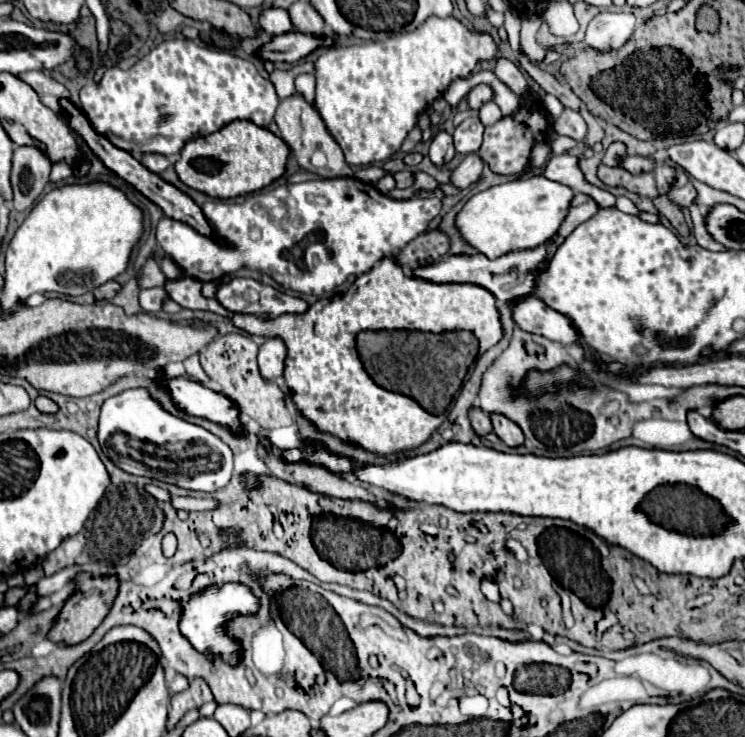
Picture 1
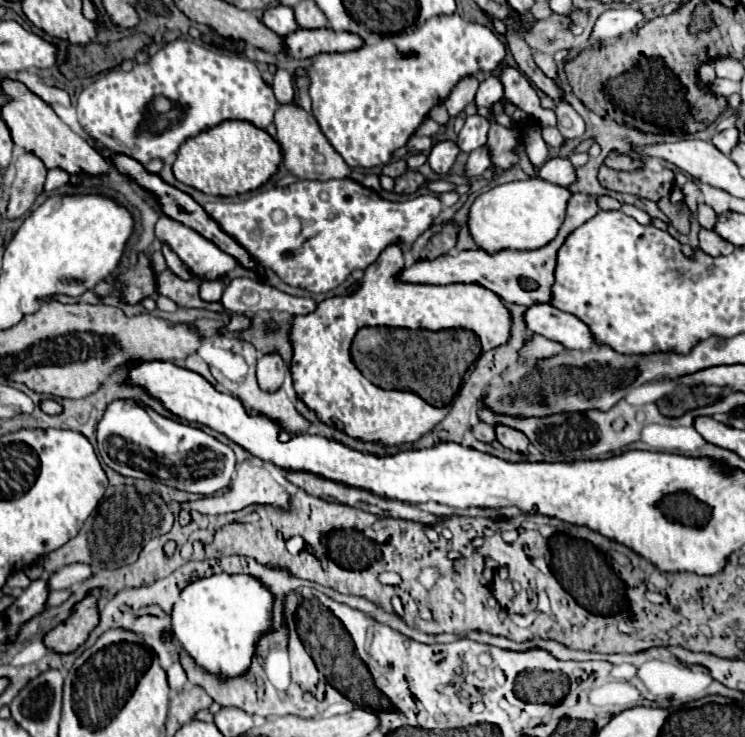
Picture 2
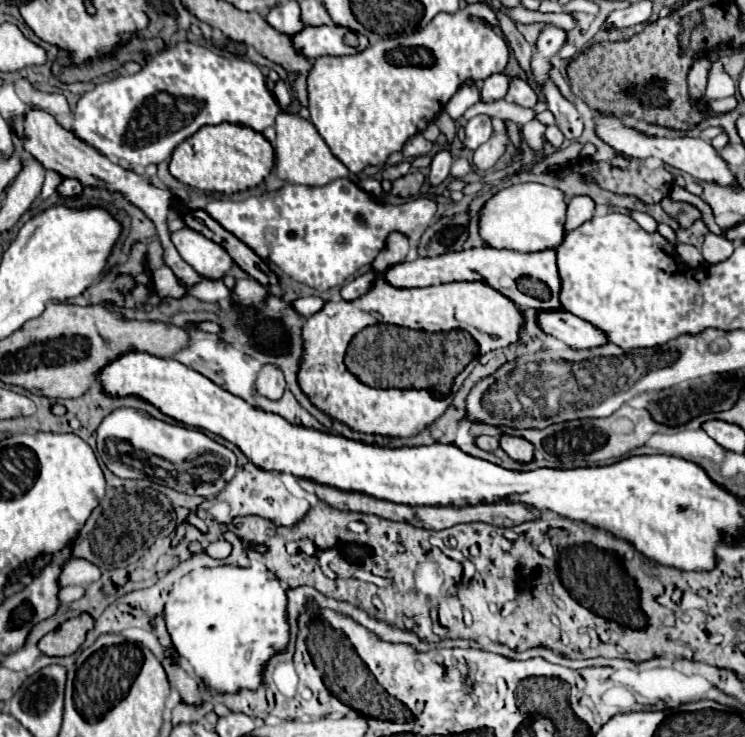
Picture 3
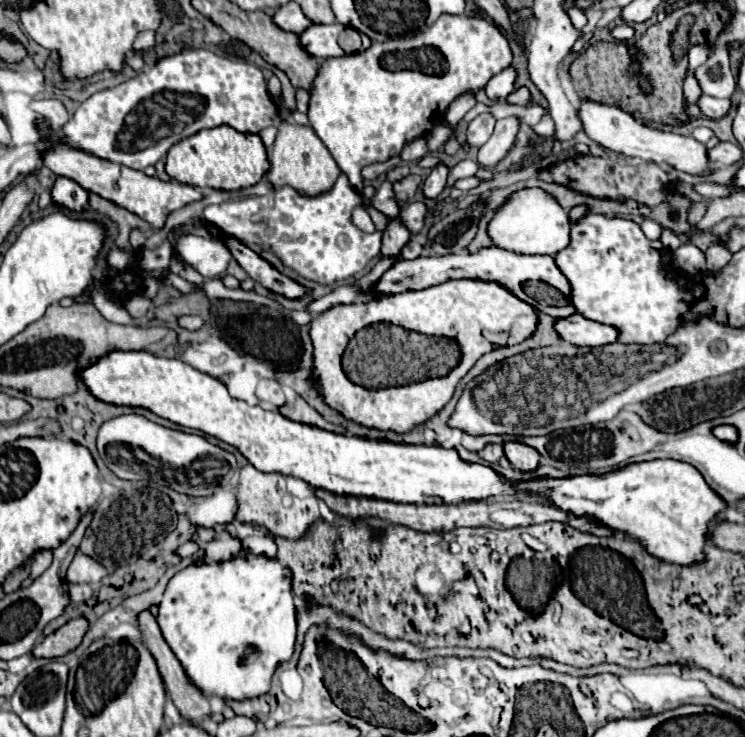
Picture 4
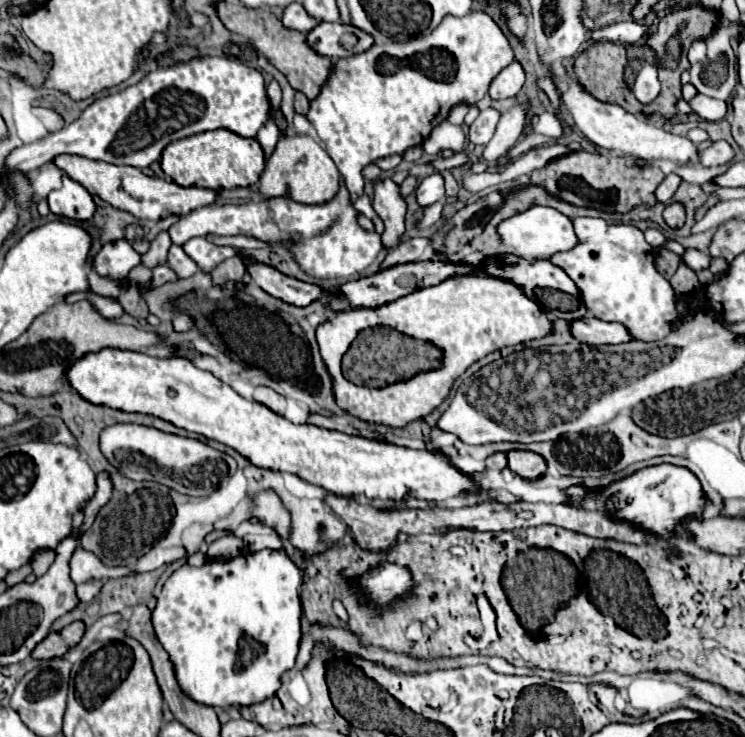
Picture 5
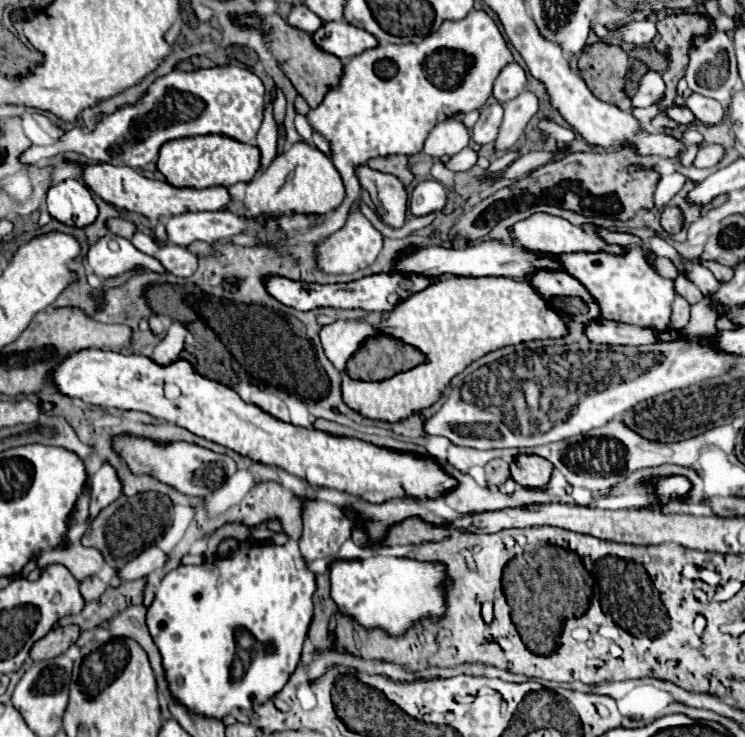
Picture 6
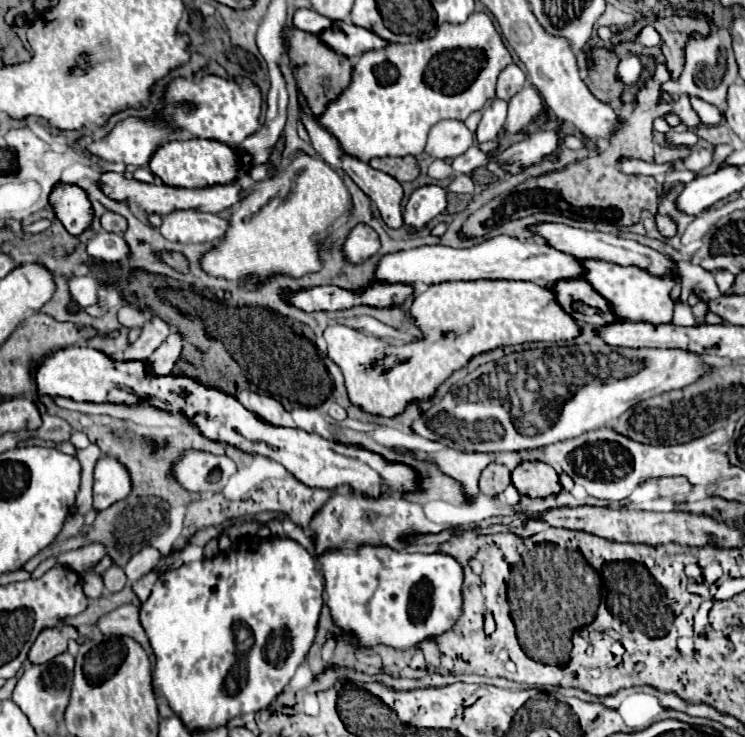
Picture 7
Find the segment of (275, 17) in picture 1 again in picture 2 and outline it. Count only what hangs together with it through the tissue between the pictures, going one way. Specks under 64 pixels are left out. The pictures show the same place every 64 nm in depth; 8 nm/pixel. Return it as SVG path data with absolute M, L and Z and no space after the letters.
M284 4L268 8L262 16L262 22L280 36L288 36L300 28L296 18L294 18L294 10L290 6L284 6Z

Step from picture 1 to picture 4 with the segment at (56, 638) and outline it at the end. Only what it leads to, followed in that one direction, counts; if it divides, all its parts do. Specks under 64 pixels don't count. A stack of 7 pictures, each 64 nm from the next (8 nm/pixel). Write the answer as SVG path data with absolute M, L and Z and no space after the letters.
M76 618L76 620L70 620L70 622L82 622L84 626L64 626L58 634L52 632L48 634L40 644L36 644L36 648L32 650L34 658L58 658L58 656L64 656L68 654L70 650L76 648L76 644L80 644L82 636L86 634L88 630L88 622L86 618Z

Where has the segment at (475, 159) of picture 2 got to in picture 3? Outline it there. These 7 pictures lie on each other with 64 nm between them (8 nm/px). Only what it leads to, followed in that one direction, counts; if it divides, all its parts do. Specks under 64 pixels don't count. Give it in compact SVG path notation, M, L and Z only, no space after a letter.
M494 118L492 126L494 126L492 138L488 142L484 142L484 146L480 146L474 152L474 160L472 162L474 162L474 166L478 170L490 170L504 156L508 144L510 144L510 134L508 134L506 122Z

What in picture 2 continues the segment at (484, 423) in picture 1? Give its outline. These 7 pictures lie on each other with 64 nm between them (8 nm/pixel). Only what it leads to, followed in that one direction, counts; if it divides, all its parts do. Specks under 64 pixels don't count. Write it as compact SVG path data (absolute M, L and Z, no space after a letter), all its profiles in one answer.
M482 422L474 428L474 436L476 436L476 440L486 442L486 444L492 444L492 442L496 440L496 432L494 432L494 428L488 426L488 424L482 424Z

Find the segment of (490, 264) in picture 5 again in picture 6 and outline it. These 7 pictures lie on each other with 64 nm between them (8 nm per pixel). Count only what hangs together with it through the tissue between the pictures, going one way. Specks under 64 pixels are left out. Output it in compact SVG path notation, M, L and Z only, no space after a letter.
M538 270L532 276L532 284L536 286L536 290L548 298L554 300L558 296L568 298L568 296L578 296L582 298L590 312L586 316L582 316L582 322L592 322L592 320L602 320L600 314L600 306L596 306L596 300L592 298L592 294L588 294L588 290L584 290L582 282L576 282L576 278L572 278L568 272L550 272L550 270Z

